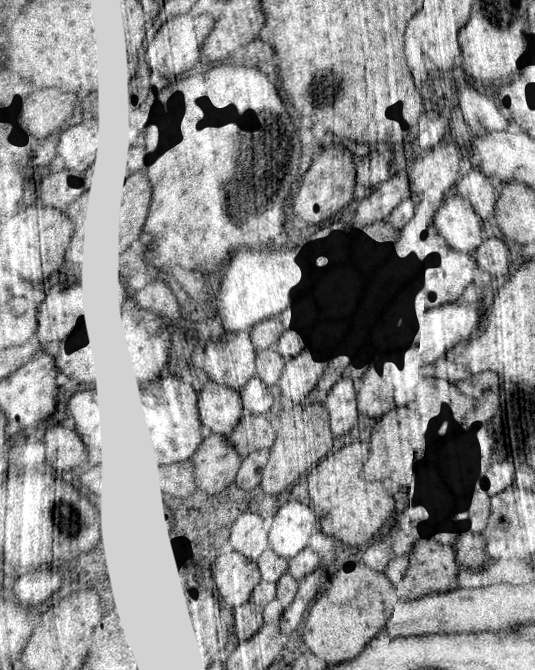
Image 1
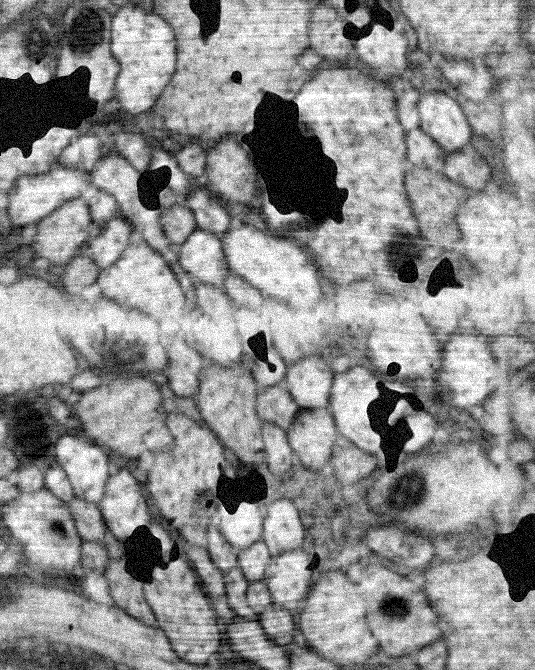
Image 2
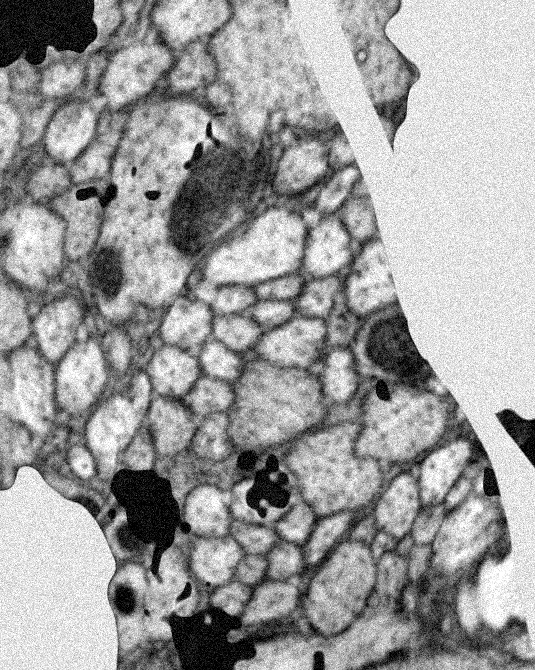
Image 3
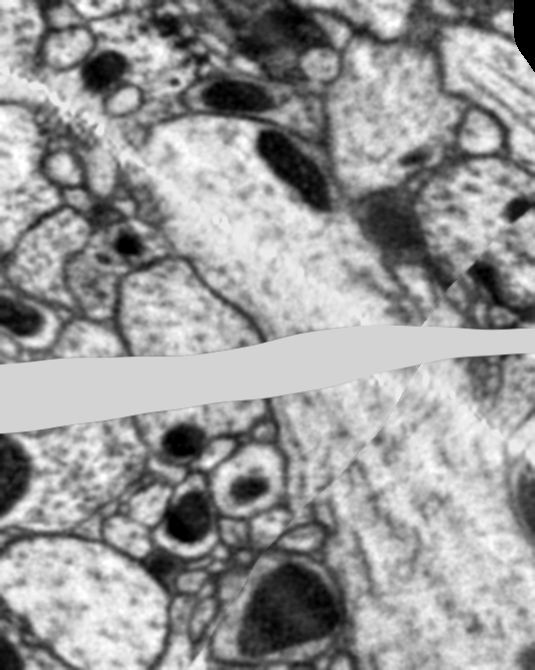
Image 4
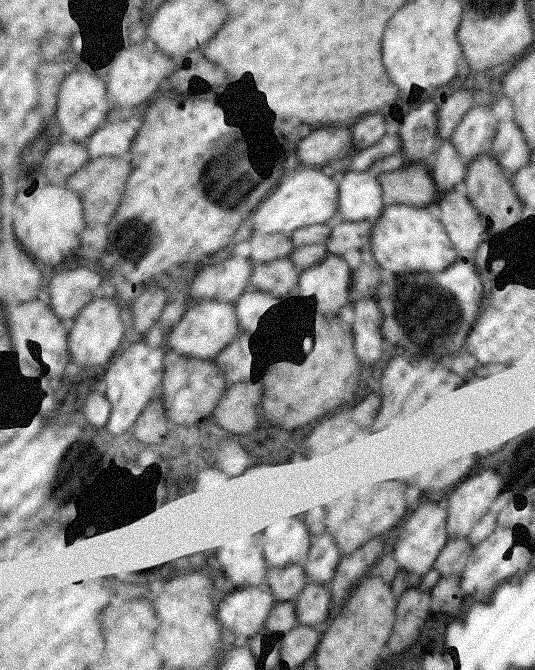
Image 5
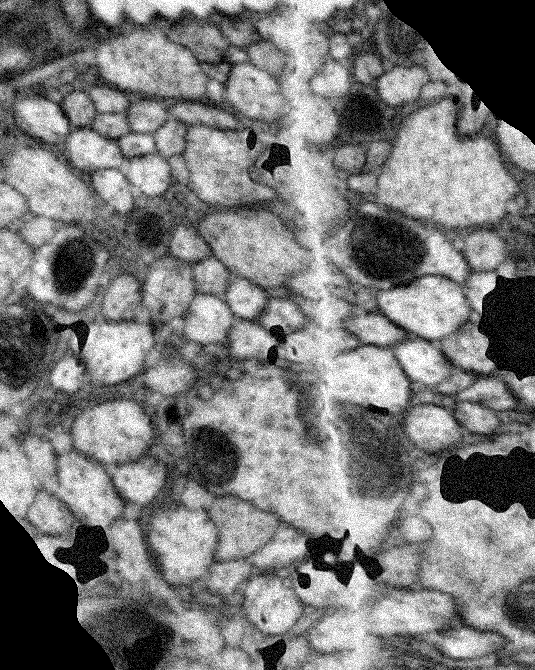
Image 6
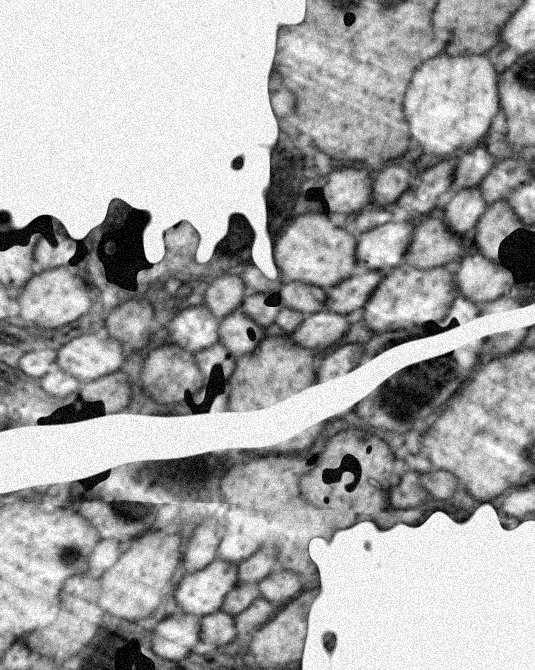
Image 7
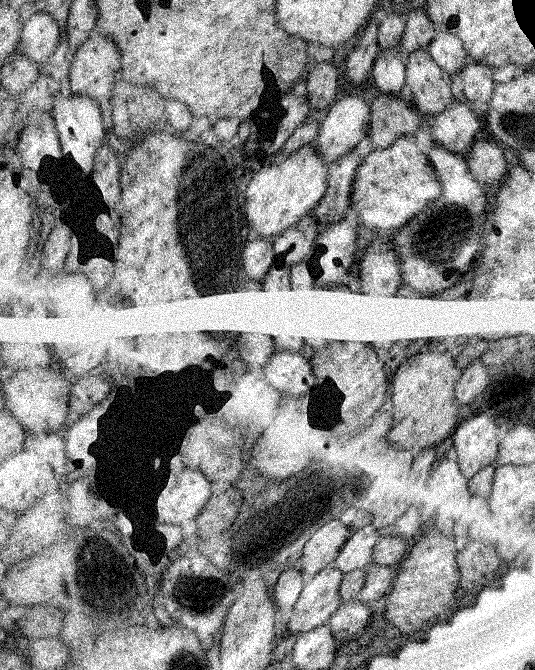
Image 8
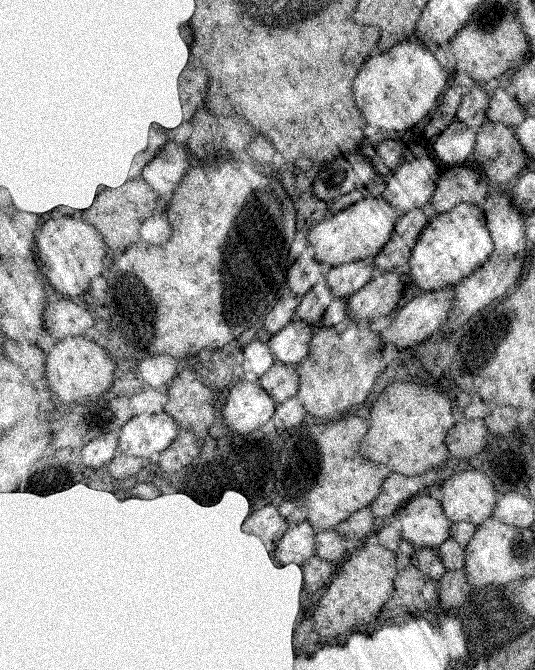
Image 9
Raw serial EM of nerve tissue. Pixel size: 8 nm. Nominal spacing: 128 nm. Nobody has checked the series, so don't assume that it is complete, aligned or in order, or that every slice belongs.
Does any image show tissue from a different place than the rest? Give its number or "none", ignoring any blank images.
4

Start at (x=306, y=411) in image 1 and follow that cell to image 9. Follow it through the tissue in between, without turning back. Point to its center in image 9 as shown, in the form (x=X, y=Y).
(x=336, y=375)

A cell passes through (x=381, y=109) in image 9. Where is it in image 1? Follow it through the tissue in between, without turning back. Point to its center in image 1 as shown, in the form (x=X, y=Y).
(x=436, y=10)

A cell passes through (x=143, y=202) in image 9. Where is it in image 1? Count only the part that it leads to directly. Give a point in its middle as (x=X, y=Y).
(x=129, y=202)

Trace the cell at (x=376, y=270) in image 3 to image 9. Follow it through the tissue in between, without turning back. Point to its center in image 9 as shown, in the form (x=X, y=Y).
(x=459, y=241)

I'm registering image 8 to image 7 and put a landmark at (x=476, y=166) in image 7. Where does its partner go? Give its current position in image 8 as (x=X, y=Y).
(x=379, y=37)

